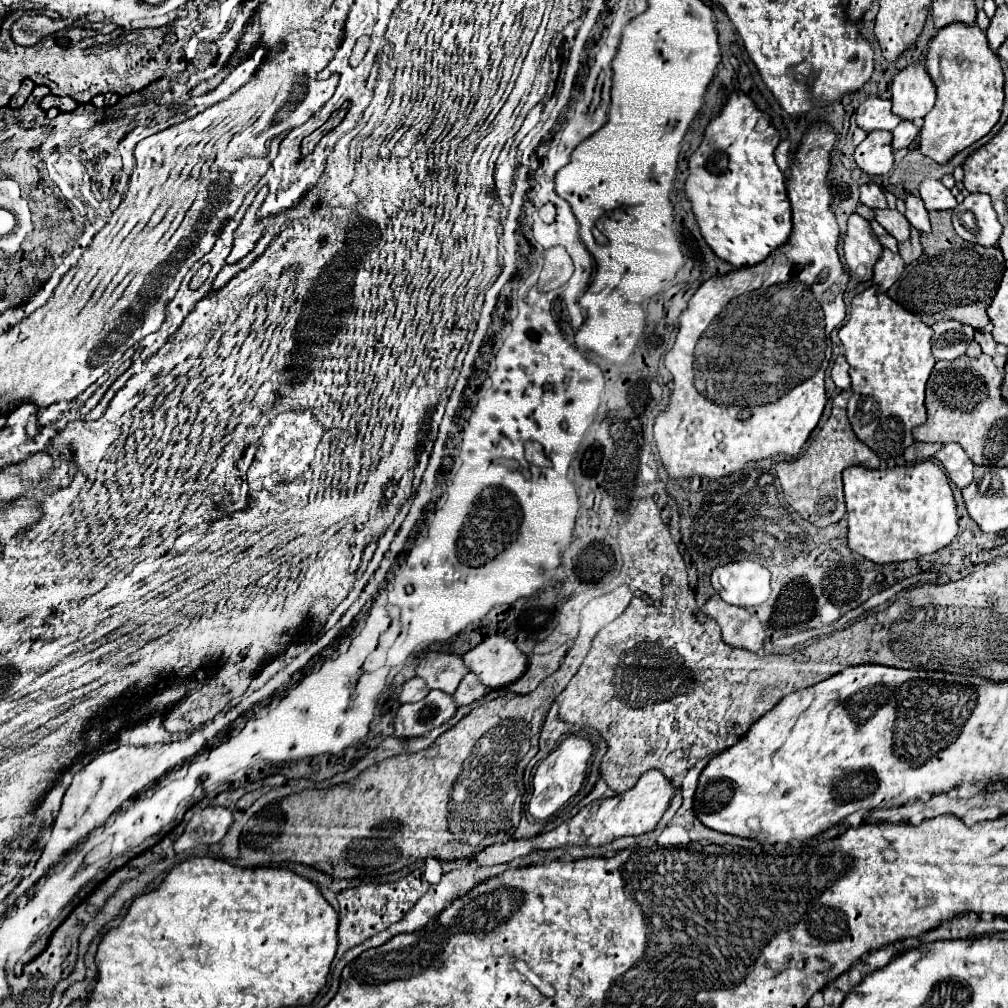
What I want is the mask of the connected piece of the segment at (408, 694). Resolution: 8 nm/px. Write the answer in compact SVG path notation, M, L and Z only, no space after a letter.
M411 678L409 682L403 684L401 694L399 694L399 702L419 702L429 694L427 684L421 678Z

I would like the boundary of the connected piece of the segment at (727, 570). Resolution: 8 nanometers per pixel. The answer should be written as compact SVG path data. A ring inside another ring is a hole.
M739 560L715 568L711 584L727 604L751 608L767 602L771 594L771 572L757 562Z

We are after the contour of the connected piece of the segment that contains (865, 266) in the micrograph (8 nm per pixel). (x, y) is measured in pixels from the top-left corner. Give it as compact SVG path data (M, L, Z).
M851 214L843 238L843 254L849 268L849 276L857 282L869 282L873 278L873 266L879 260L881 252L883 246L873 234L869 222L859 214Z

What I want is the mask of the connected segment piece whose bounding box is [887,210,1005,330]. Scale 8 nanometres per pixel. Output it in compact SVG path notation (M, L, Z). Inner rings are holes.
M933 210L929 212L931 218L931 234L921 234L921 244L923 244L923 254L905 266L903 276L899 278L897 284L893 284L889 288L889 298L893 298L897 304L901 304L903 308L907 308L909 312L917 314L927 326L933 326L935 322L941 320L957 320L963 324L969 324L973 328L983 328L989 324L989 316L987 316L987 308L993 302L995 290L999 288L999 282L1003 278L1005 272L1005 258L1001 254L1001 250L997 246L979 246L979 244L971 244L963 238L959 238L953 230L951 224L951 210Z

